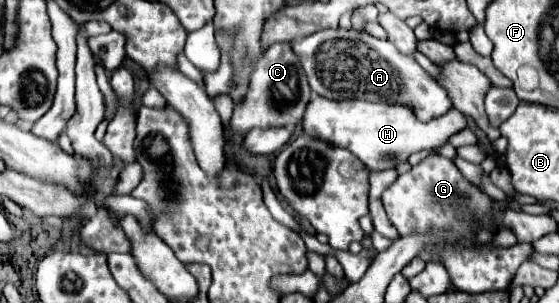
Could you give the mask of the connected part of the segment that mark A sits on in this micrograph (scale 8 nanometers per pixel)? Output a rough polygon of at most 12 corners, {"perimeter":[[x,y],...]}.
{"perimeter":[[355,29],[291,41],[327,99],[451,109],[443,87],[393,43]]}

